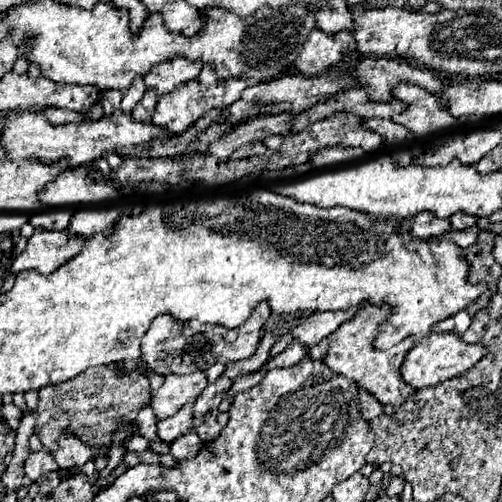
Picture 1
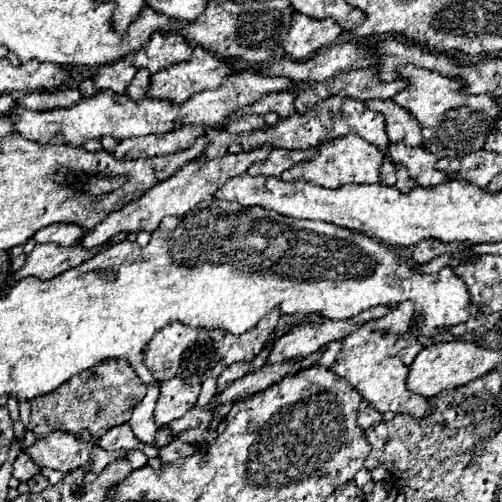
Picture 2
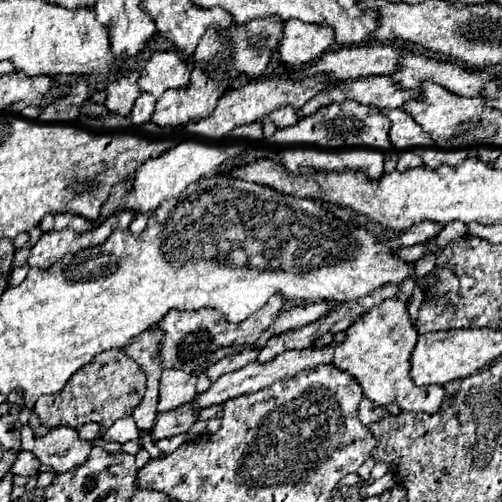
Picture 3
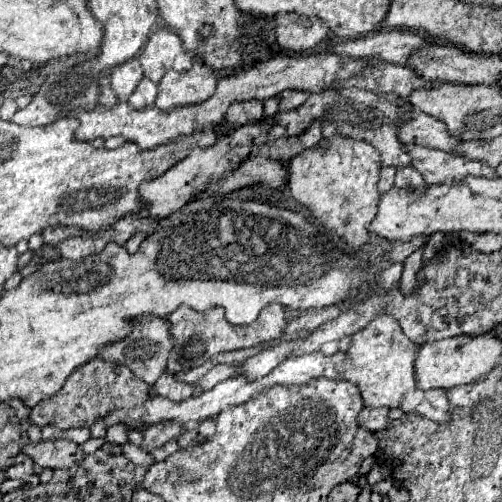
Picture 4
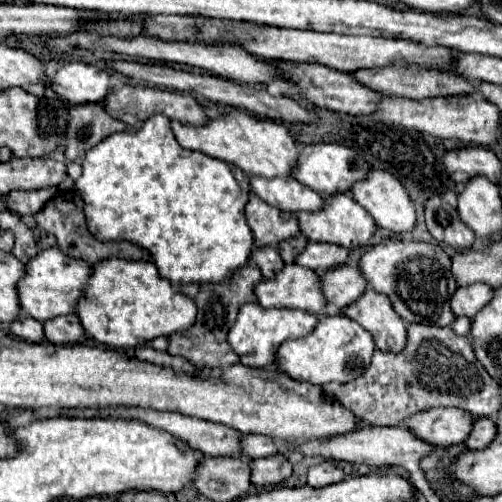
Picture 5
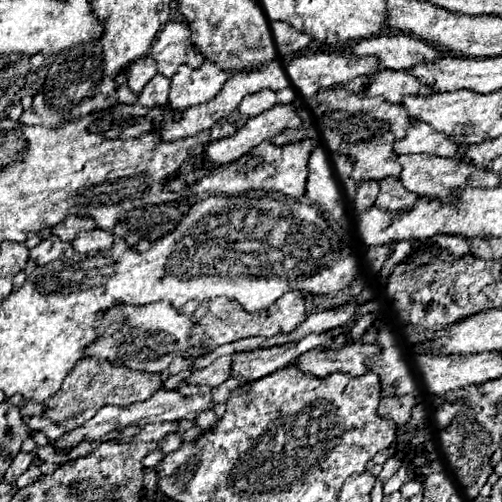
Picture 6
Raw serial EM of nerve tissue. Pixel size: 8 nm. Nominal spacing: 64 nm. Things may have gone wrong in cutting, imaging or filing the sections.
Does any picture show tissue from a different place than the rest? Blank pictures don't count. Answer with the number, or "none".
5

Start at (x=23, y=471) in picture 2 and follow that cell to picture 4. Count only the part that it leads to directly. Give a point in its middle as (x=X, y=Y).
(x=23, y=468)

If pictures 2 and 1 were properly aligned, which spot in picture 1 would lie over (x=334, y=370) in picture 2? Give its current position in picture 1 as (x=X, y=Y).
(x=331, y=362)

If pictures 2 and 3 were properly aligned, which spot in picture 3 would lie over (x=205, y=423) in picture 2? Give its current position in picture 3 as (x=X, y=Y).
(x=208, y=415)

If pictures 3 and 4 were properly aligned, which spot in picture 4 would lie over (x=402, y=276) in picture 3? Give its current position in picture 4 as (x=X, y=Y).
(x=401, y=288)

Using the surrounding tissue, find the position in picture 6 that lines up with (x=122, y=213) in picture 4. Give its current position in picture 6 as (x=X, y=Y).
(x=133, y=208)

